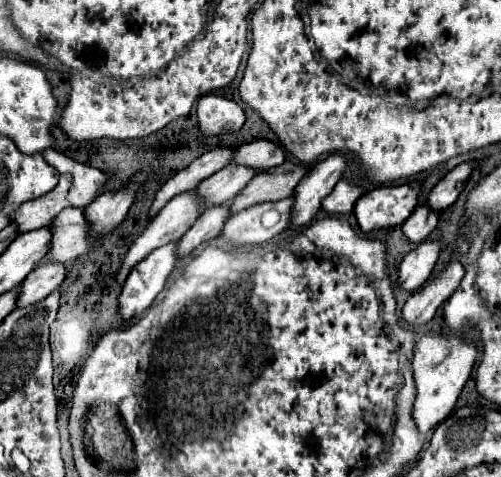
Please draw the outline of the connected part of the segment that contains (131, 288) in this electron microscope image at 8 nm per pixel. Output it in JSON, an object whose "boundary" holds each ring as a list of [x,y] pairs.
{"boundary":[[[177,240],[169,242],[165,246],[159,246],[133,266],[119,296],[119,314],[123,320],[131,320],[143,314],[155,300],[155,296],[163,290],[179,258],[177,250]]]}

